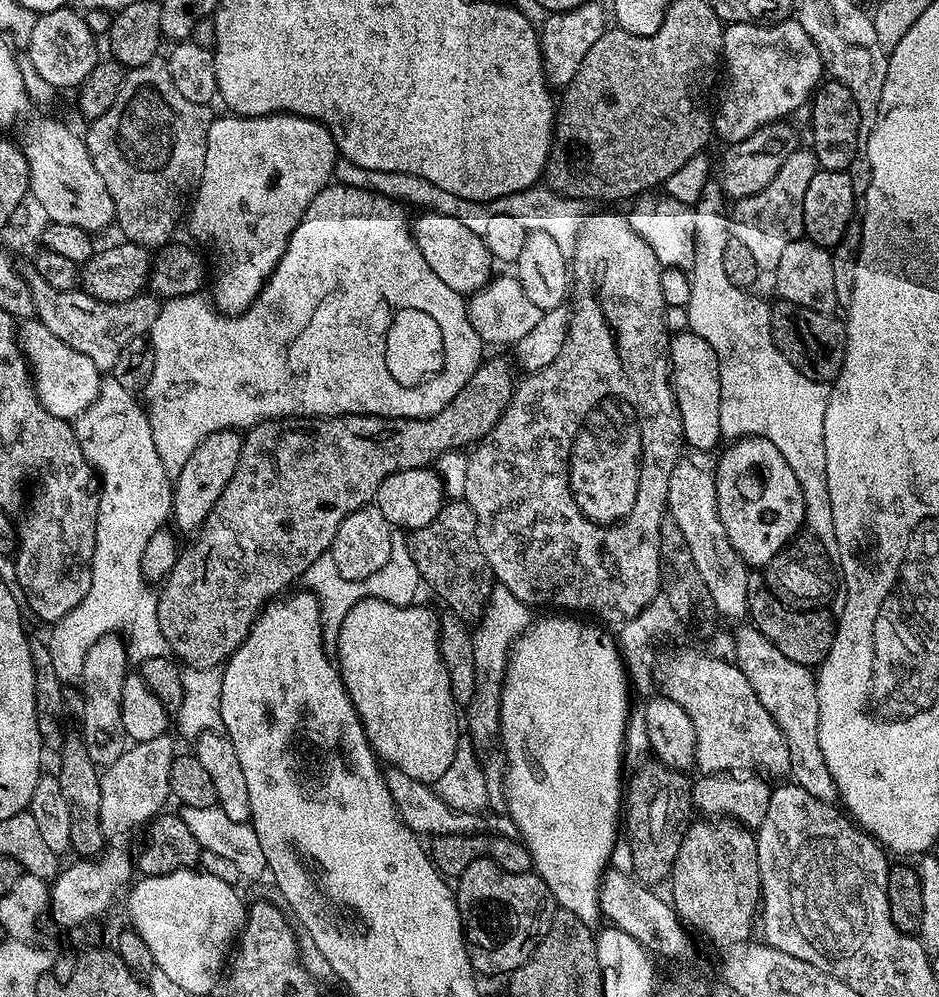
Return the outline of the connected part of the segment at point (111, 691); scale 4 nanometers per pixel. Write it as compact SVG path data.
M116 634L98 638L98 642L94 642L94 646L90 646L90 650L84 656L84 669L80 675L82 685L84 684L84 725L78 729L78 732L86 746L86 754L90 754L90 762L94 762L100 770L118 762L118 758L122 758L126 747L126 737L122 726L122 682L130 672L127 666L130 666L130 661L125 641Z

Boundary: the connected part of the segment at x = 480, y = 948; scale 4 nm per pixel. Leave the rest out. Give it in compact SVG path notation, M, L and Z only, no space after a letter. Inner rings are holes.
M475 860L462 870L454 884L456 905L464 927L464 941L468 944L468 957L473 969L481 977L511 974L528 961L542 938L550 930L554 914L558 910L556 899L550 894L546 882L532 872L510 874L492 860Z

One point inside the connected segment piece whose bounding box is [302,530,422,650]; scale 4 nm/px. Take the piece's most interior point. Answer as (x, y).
(397, 583)

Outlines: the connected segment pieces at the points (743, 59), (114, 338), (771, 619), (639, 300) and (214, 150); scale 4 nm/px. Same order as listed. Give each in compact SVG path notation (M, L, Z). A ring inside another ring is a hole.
M795 18L769 25L729 23L722 53L724 89L719 89L712 118L715 139L729 145L750 137L760 127L783 121L811 101L824 75L824 63L810 34Z
M25 267L23 273L24 280L30 286L34 298L35 319L41 320L46 326L46 330L50 330L50 334L54 334L54 338L62 338L62 342L66 342L66 346L78 350L78 354L86 354L86 358L90 358L90 362L94 362L94 366L101 370L111 370L118 362L118 354L122 354L122 350L126 350L130 341L139 340L145 334L151 333L154 318L158 318L161 301L151 294L141 294L126 302L102 302L98 298L89 296L83 290L70 292L54 290L54 286L42 282L42 274L38 274L35 267Z
M752 574L748 578L748 616L754 627L759 630L790 662L819 666L824 663L826 654L836 637L837 621L828 612L820 610L793 610L781 602L764 582L763 575Z
M622 211L620 212L602 212L593 216L592 221L590 219L583 225L583 231L580 233L580 248L579 255L576 260L576 274L570 279L571 292L570 292L570 307L572 310L572 317L570 318L570 330L566 334L566 346L562 346L562 354L558 354L558 358L554 358L554 362L550 362L550 366L546 366L542 370L533 372L531 374L525 375L523 377L524 381L517 383L515 385L514 391L512 393L512 400L506 406L506 410L502 414L502 418L498 418L498 422L494 426L494 430L490 430L490 434L486 434L486 438L482 438L480 443L475 445L471 449L470 455L468 456L468 465L466 466L466 490L464 491L463 499L468 501L468 505L474 510L476 515L476 525L478 526L478 546L482 546L482 554L486 558L489 568L492 569L492 575L494 577L495 583L504 587L506 590L510 590L510 594L514 598L518 598L518 602L527 604L533 609L544 608L548 610L563 610L568 614L588 614L584 612L593 612L595 619L597 621L603 622L605 625L616 624L615 626L623 625L625 620L632 620L636 617L643 608L647 608L649 604L653 603L661 595L660 591L660 524L664 519L666 519L666 509L668 507L668 487L670 486L670 478L672 477L672 471L676 464L681 463L682 456L680 456L680 447L685 447L686 441L683 434L682 418L679 414L679 408L676 405L675 394L672 390L672 381L670 379L669 373L669 339L670 339L670 329L668 330L668 324L664 321L664 313L666 313L666 307L664 304L662 296L662 285L659 282L660 271L662 265L660 264L658 258L654 254L654 250L639 236L632 228L631 224L628 221L627 215ZM610 390L610 396L626 396L632 406L638 408L640 416L642 416L642 432L636 432L636 434L642 434L642 452L644 454L620 454L616 446L610 446L606 444L606 432L594 432L596 434L596 454L598 454L598 460L614 460L614 464L646 464L644 466L644 474L642 474L642 486L640 486L640 496L570 496L568 490L566 490L566 476L564 476L564 458L568 454L568 446L570 446L570 436L574 434L576 426L578 426L578 420L584 416L586 408L590 408L592 400L604 392Z
M275 112L273 116L223 115L217 115L213 119L210 130L206 134L206 166L202 170L202 178L199 184L194 189L194 199L187 209L186 224L188 220L188 228L192 231L193 238L191 237L191 239L193 241L201 240L202 243L216 248L216 277L213 280L211 277L210 280L210 288L212 284L212 292L210 291L212 303L220 309L221 313L237 316L239 312L245 312L256 301L260 291L264 289L265 282L268 281L269 276L272 275L272 271L278 266L278 262L286 250L290 234L294 234L294 230L298 226L300 219L306 214L310 202L314 202L316 195L328 187L329 184L333 183L333 172L338 153L330 130L326 130L326 126L318 120L311 120L305 116L292 116L289 112Z

